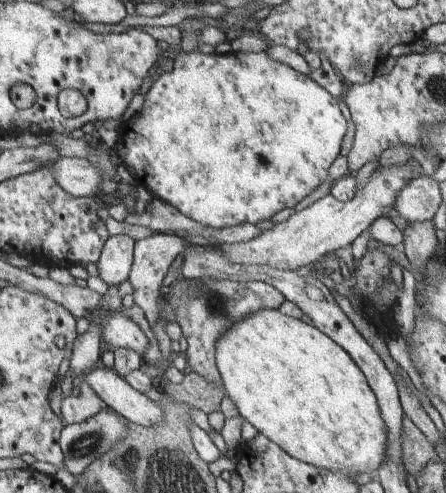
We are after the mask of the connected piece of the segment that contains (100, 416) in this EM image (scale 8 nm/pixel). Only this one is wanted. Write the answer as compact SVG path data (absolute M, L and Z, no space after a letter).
M102 410L96 416L85 420L83 423L67 425L63 428L61 434L62 451L65 453L65 462L67 470L76 476L79 476L91 462L97 458L105 456L117 442L121 444L126 435L126 427L122 420L125 420L121 414L115 410Z

